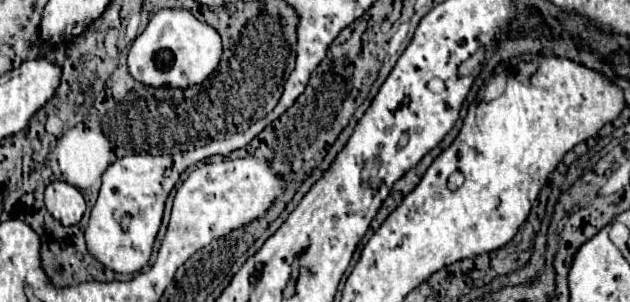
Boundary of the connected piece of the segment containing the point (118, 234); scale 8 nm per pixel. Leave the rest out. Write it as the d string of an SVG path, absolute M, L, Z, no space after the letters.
M261 121L253 123L251 129L247 129L241 135L235 133L229 139L213 141L209 145L203 145L203 147L187 151L187 153L159 155L159 157L133 155L133 157L123 157L123 159L117 159L115 163L111 163L107 167L107 171L103 173L101 191L99 191L97 203L91 209L91 219L89 219L85 230L85 242L89 253L115 273L141 271L149 263L153 243L155 243L157 231L161 227L165 201L167 201L171 189L175 187L175 183L179 181L181 173L189 165L193 165L201 159L207 159L217 153L229 155L231 151L245 147L255 135L259 135L265 129L259 123Z

